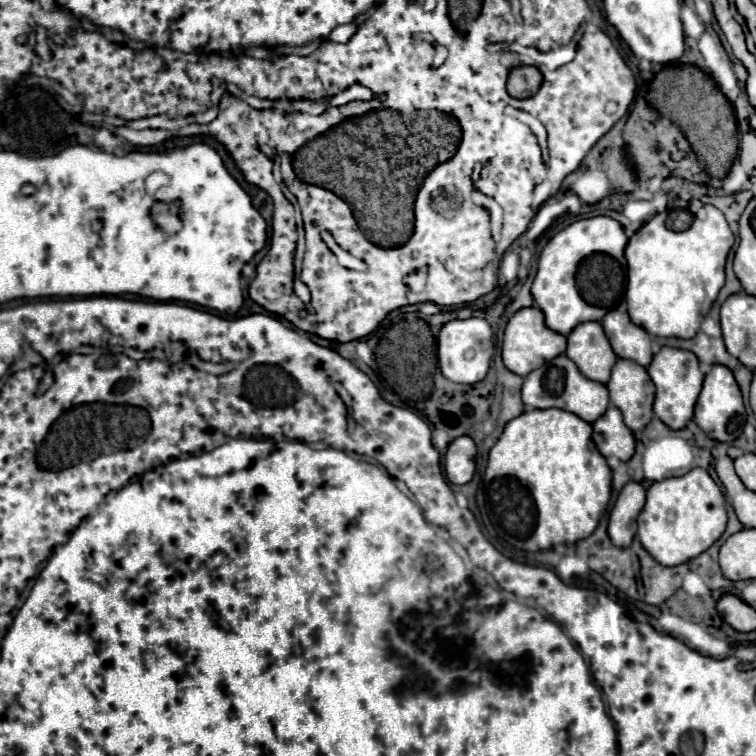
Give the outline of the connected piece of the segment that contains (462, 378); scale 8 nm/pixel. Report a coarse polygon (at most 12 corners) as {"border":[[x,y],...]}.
{"border":[[456,319],[438,335],[454,383],[486,377],[494,351],[486,319]]}

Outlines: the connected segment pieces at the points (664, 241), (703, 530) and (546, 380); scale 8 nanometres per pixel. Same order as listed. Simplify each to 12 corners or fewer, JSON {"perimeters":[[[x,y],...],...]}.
{"perimeters":[[[714,205],[666,211],[626,247],[628,315],[692,339],[734,245]],[[708,471],[656,481],[638,515],[664,567],[704,553],[726,529]],[[566,355],[526,375],[522,401],[594,423],[606,385],[586,379]]]}

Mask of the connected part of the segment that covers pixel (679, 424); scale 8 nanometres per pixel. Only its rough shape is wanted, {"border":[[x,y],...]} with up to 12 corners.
{"border":[[662,347],[648,367],[654,415],[692,419],[704,373],[690,351]]}

